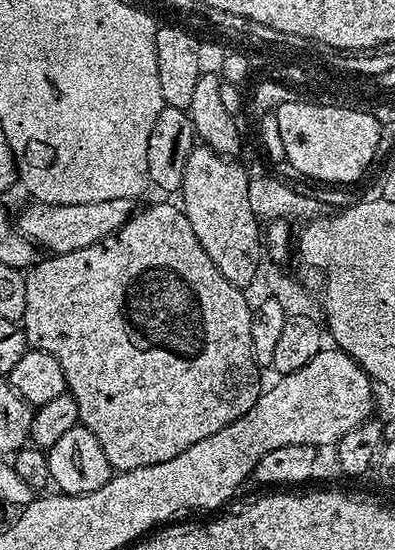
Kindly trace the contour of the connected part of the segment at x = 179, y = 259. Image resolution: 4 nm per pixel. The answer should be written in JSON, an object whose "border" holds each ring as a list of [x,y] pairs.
{"border":[[[156,202],[153,206],[146,207],[141,214],[140,211],[133,213],[128,222],[122,224],[122,228],[118,228],[110,236],[106,236],[94,244],[89,244],[87,248],[78,248],[78,252],[41,257],[25,273],[24,279],[26,280],[26,312],[22,323],[24,341],[31,349],[50,352],[50,356],[54,356],[58,360],[58,364],[62,364],[62,372],[66,376],[66,384],[68,385],[67,393],[72,394],[78,404],[79,425],[85,426],[90,432],[94,432],[98,444],[102,444],[102,452],[106,452],[106,460],[110,460],[113,471],[146,468],[150,464],[162,464],[162,460],[174,460],[174,456],[178,456],[178,452],[190,448],[190,444],[198,444],[198,440],[206,440],[206,436],[214,436],[214,432],[226,428],[234,420],[238,420],[246,412],[250,412],[250,408],[254,408],[254,404],[261,396],[262,385],[260,386],[260,378],[256,375],[258,367],[252,355],[252,345],[250,344],[250,320],[252,319],[253,307],[250,302],[248,306],[248,298],[244,295],[247,293],[241,287],[230,284],[230,280],[226,280],[226,276],[222,276],[222,272],[218,272],[214,260],[210,260],[210,256],[206,256],[206,248],[202,248],[202,244],[198,244],[198,236],[194,236],[194,228],[190,228],[190,220],[184,215],[183,209],[179,205],[171,206],[168,202]]]}

